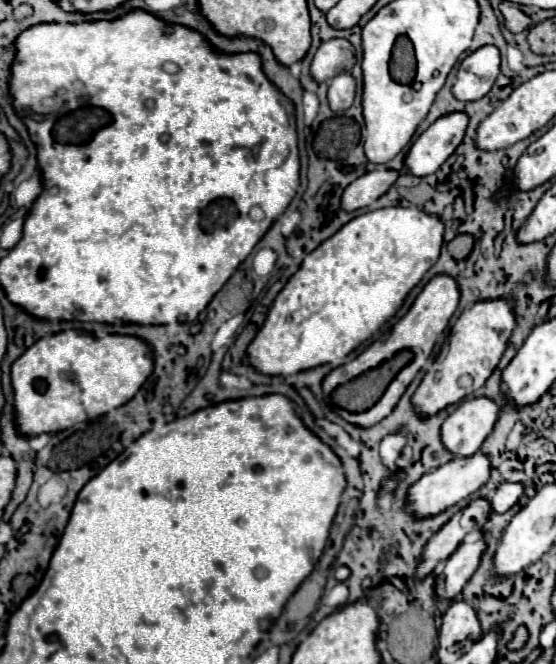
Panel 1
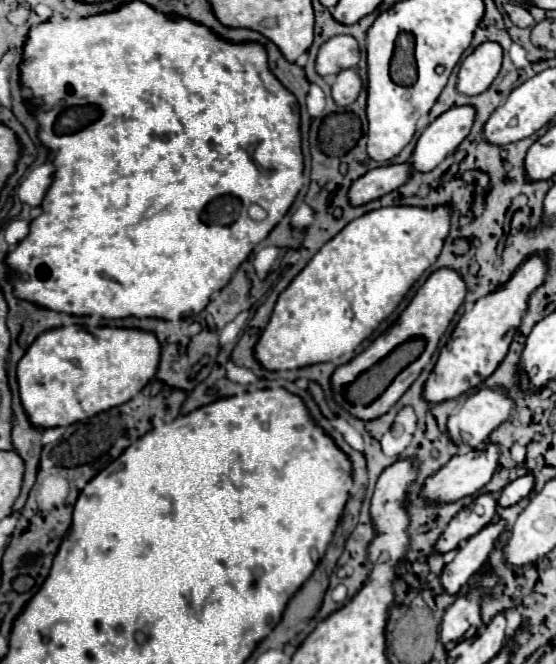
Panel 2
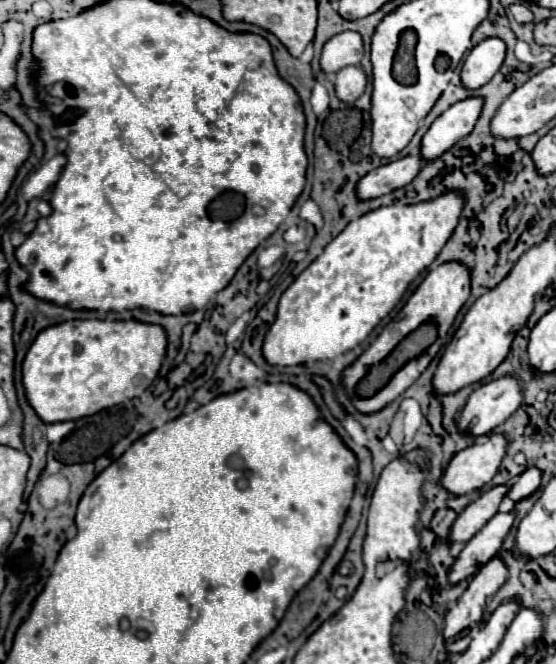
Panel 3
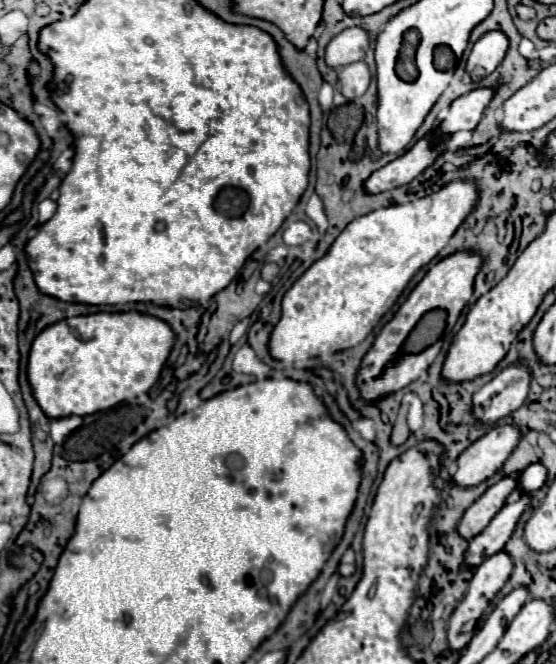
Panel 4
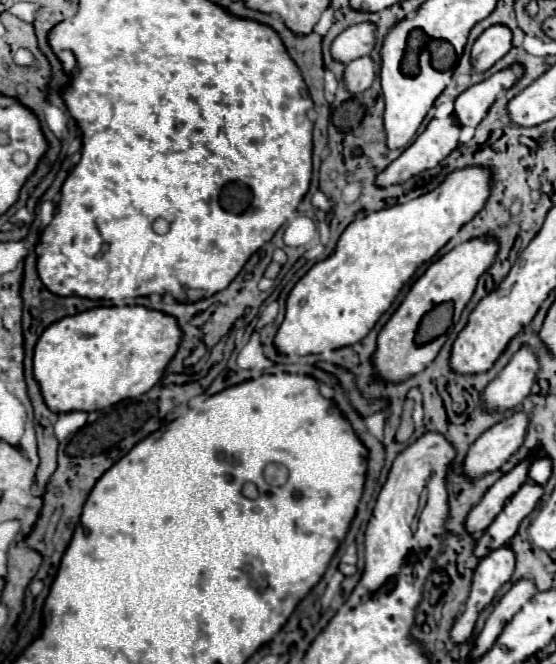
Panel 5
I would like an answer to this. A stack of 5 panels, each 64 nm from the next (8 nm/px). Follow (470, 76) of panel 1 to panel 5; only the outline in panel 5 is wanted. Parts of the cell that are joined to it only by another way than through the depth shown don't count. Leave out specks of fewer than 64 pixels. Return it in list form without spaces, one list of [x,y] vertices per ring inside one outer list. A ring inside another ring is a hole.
[[[494,24],[480,34],[472,48],[472,66],[476,72],[488,70],[496,60],[500,60],[512,48],[512,32],[508,26]]]

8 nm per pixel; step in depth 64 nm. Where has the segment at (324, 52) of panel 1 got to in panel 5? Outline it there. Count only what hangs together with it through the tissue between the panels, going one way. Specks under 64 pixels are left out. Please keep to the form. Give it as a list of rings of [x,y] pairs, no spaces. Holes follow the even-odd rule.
[[[362,22],[346,28],[334,42],[332,42],[332,56],[344,64],[366,56],[372,52],[376,44],[376,24]]]

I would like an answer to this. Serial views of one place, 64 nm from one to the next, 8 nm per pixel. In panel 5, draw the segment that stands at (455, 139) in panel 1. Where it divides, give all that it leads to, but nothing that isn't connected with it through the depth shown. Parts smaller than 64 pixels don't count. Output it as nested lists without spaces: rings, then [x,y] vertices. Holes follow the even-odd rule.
[[[514,62],[508,68],[498,70],[490,78],[462,92],[454,104],[454,116],[460,122],[460,126],[478,126],[480,120],[486,116],[488,108],[494,104],[494,100],[502,92],[510,90],[522,76],[524,76],[524,66],[520,62]]]

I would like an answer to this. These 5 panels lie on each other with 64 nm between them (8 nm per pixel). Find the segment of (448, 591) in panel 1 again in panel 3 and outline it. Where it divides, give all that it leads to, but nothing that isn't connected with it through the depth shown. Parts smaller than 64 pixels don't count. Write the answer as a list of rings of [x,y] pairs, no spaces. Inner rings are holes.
[[[514,510],[498,512],[470,542],[466,542],[466,546],[456,558],[456,564],[452,566],[452,572],[448,574],[452,584],[470,578],[480,570],[482,564],[486,564],[490,558],[498,554],[502,542],[506,540],[514,524],[514,518],[516,518]]]

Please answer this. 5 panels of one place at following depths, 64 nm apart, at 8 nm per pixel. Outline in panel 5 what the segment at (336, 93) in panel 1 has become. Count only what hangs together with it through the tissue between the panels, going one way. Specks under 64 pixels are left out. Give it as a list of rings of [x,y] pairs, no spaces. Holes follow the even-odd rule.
[[[362,56],[346,64],[344,80],[346,80],[346,88],[350,90],[350,94],[364,92],[366,88],[372,86],[374,78],[376,78],[376,64],[370,56]]]

